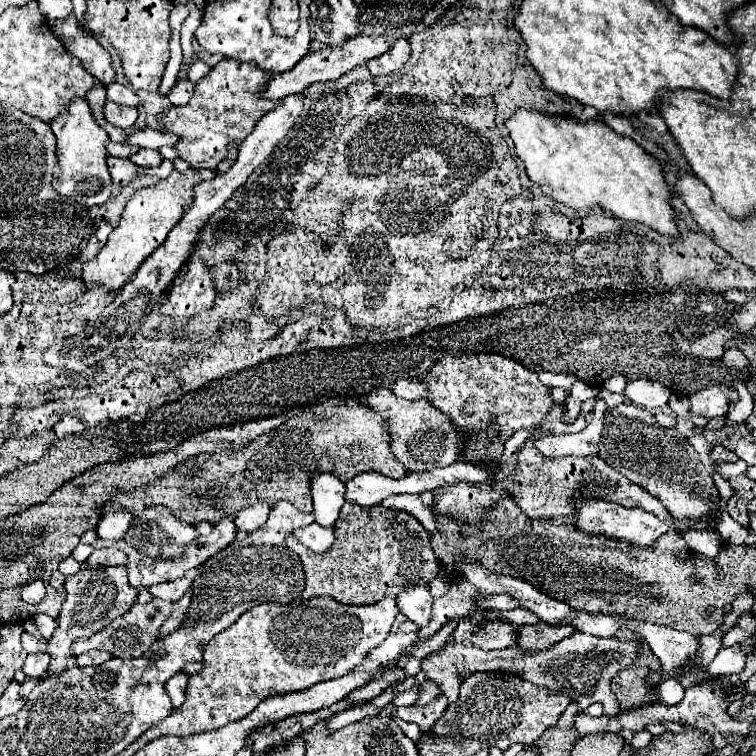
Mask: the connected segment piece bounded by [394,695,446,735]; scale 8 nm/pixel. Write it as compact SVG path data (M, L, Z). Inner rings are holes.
M442 695L442 697L438 697L436 701L432 701L430 705L424 705L424 707L398 707L394 711L394 715L404 719L404 721L416 723L424 735L430 735L432 727L442 717L444 709L446 709L446 697Z

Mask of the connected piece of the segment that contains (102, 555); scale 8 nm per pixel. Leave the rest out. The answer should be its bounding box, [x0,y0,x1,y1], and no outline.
[82,547,126,567]

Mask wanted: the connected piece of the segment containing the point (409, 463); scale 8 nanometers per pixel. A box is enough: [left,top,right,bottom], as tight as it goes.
[360,389,462,473]

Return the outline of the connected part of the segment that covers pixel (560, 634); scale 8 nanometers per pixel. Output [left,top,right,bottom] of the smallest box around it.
[516,621,574,651]

